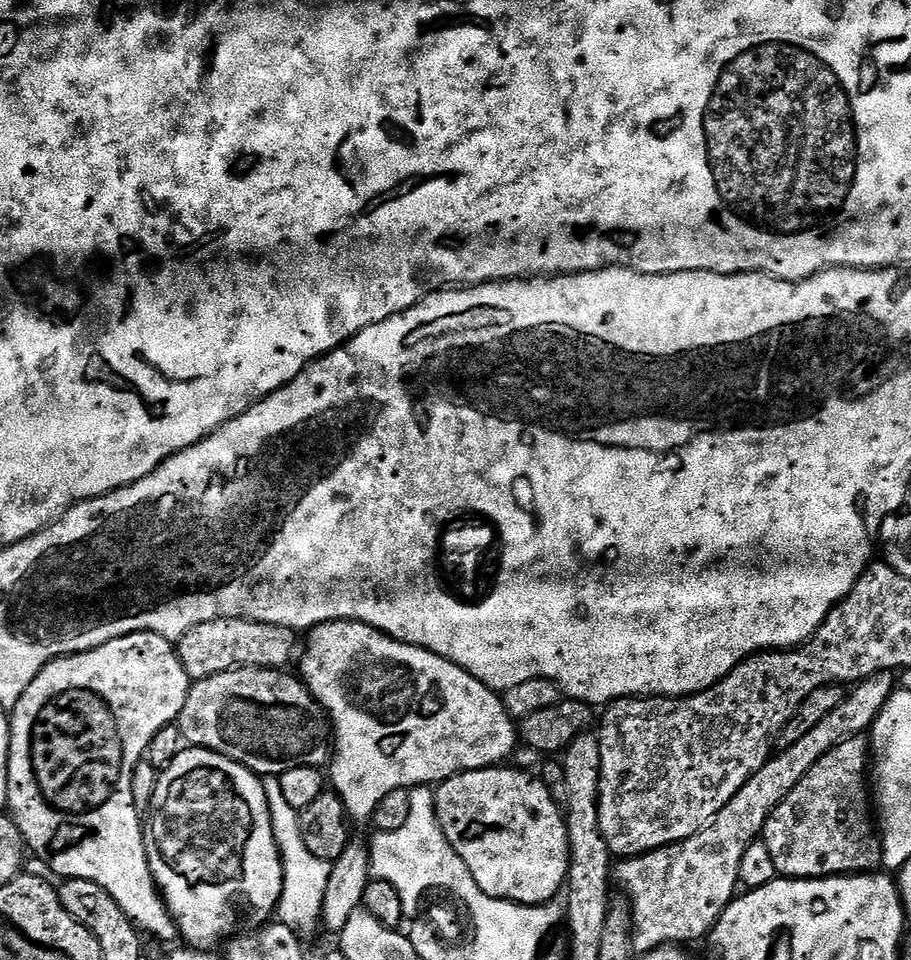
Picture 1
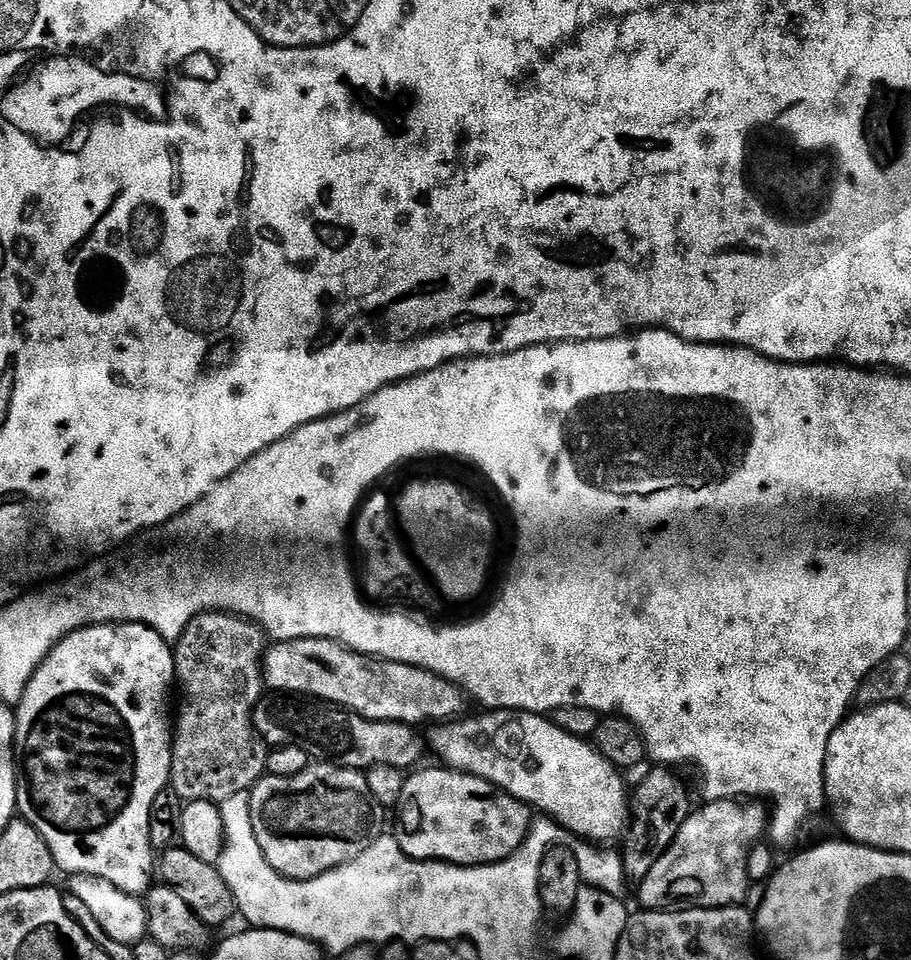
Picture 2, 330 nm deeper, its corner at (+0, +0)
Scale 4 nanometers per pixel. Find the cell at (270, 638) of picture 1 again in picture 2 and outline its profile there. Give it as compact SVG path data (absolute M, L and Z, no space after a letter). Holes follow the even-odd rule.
M298 638L273 643L262 661L265 685L276 694L295 694L336 704L367 720L439 726L465 715L463 688L424 668L364 656L326 638Z

